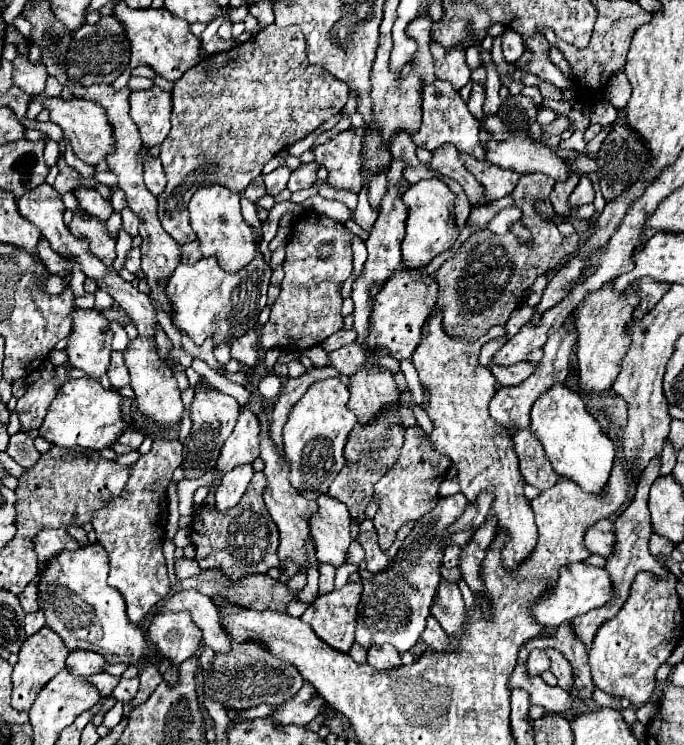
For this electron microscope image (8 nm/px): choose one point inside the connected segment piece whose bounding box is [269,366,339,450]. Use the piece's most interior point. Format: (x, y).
(295, 388)

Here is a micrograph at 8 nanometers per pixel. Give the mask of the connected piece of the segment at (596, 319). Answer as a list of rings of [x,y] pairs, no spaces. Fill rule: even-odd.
[[[613,282],[603,284],[591,292],[575,310],[575,326],[579,332],[577,356],[579,356],[579,384],[591,394],[603,394],[611,390],[613,380],[619,374],[619,360],[629,350],[629,336],[625,326],[633,320],[633,310],[639,306],[637,292],[615,292]]]

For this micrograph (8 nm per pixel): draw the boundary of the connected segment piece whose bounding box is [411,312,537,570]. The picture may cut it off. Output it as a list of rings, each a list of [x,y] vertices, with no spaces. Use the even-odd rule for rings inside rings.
[[[431,312],[427,322],[427,336],[415,348],[411,360],[419,372],[421,384],[429,392],[427,414],[435,426],[429,440],[435,448],[449,456],[459,470],[459,484],[465,498],[475,504],[481,492],[493,492],[495,500],[489,510],[489,518],[497,518],[497,526],[507,532],[509,542],[501,550],[501,562],[505,570],[517,570],[537,544],[537,526],[533,520],[531,502],[523,494],[523,478],[519,478],[519,460],[511,446],[511,436],[503,430],[489,414],[487,402],[495,394],[495,376],[477,364],[481,346],[486,342],[504,336],[504,325],[494,326],[477,342],[451,338],[441,328],[441,314]]]

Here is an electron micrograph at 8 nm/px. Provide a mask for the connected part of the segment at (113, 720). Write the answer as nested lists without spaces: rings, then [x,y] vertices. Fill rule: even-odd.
[[[116,702],[116,704],[105,714],[102,724],[113,729],[121,721],[123,713],[123,703]]]

